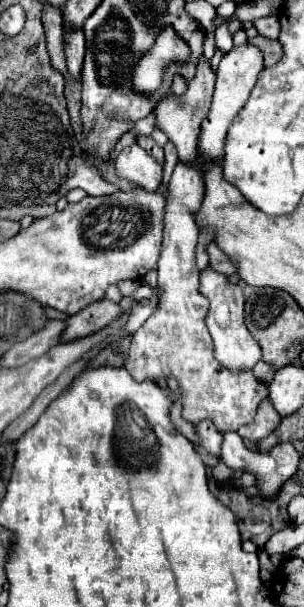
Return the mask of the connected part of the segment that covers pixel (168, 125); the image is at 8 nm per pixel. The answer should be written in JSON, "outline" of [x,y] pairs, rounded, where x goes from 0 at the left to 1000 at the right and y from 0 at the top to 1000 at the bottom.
{"outline":[[[655,94],[648,100],[648,120],[635,130],[615,130],[615,150],[602,157],[576,157],[563,147],[549,147],[530,163],[516,166],[503,189],[510,189],[510,209],[530,213],[556,232],[576,239],[589,252],[595,269],[628,269],[655,262],[655,219],[661,219],[661,203],[674,199],[701,150],[707,150],[707,117],[694,114],[694,100],[681,94]]]}

